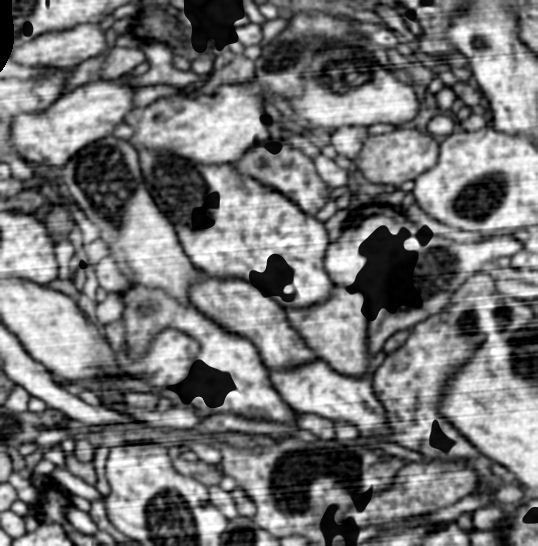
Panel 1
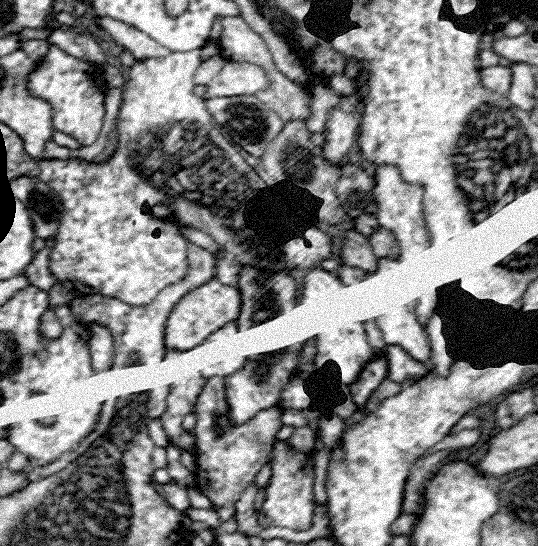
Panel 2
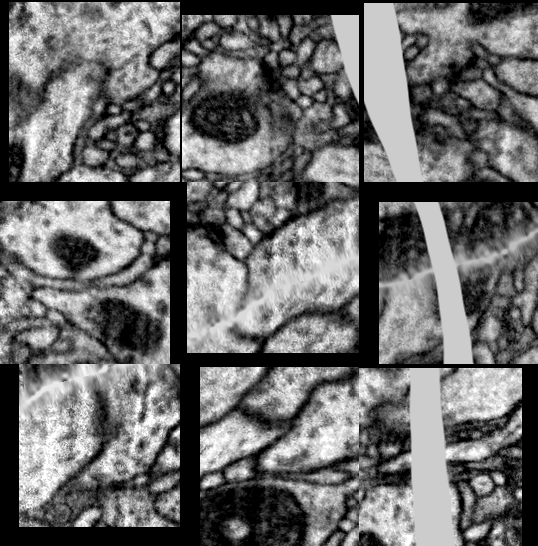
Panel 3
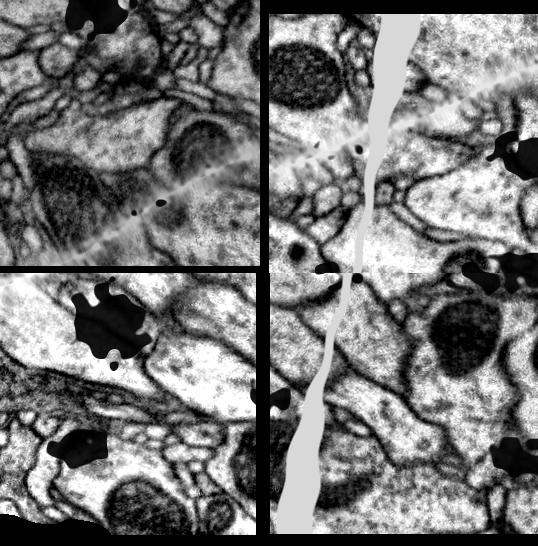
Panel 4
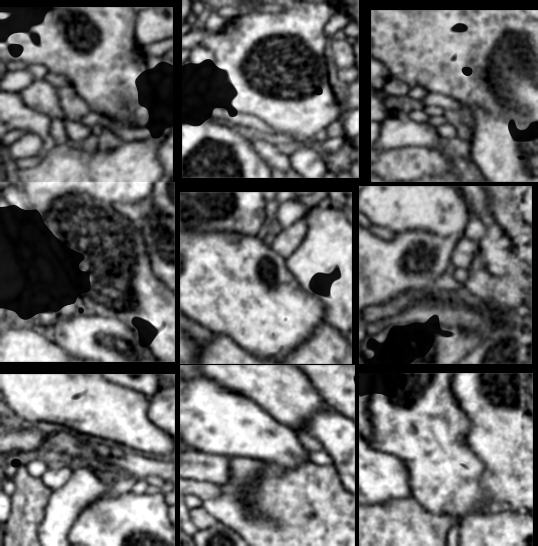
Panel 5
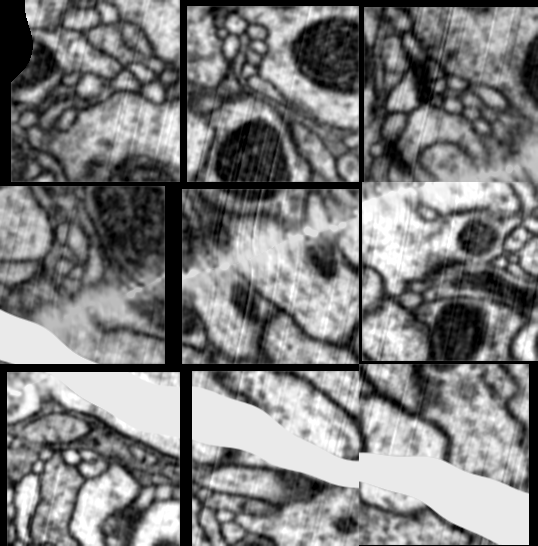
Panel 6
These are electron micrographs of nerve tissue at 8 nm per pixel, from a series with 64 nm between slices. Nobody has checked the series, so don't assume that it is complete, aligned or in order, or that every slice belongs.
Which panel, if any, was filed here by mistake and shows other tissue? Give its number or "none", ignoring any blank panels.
2

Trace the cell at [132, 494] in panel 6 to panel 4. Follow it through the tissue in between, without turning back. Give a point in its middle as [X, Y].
[39, 479]

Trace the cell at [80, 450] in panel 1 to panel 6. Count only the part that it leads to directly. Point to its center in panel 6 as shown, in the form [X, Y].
[89, 470]

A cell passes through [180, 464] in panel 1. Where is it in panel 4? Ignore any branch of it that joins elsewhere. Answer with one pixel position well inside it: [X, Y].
[180, 453]

